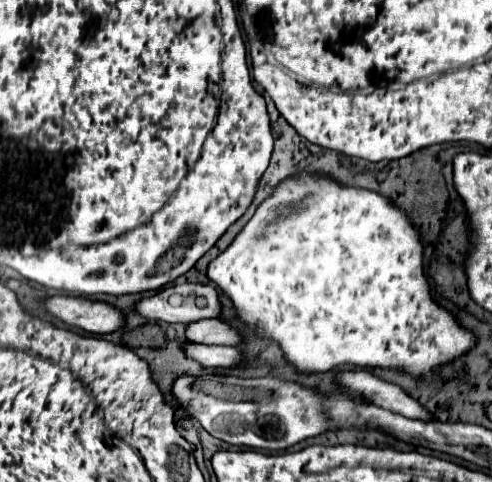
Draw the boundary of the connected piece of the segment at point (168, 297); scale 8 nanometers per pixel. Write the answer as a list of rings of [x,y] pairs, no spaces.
[[[183,283],[145,297],[139,301],[137,311],[149,319],[187,325],[201,319],[219,319],[221,303],[213,285]]]

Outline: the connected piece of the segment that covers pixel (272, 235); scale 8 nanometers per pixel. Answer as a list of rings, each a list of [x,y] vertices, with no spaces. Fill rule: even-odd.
[[[303,173],[301,177],[285,179],[273,191],[273,197],[265,199],[265,203],[259,205],[253,219],[235,237],[231,247],[209,263],[207,275],[213,283],[217,283],[231,297],[231,301],[237,309],[237,315],[245,323],[249,323],[253,327],[259,327],[259,333],[263,333],[265,337],[275,339],[281,345],[281,349],[285,351],[287,359],[297,367],[297,371],[300,373],[325,373],[333,367],[337,367],[337,365],[351,363],[351,365],[357,365],[357,367],[373,367],[373,365],[395,367],[395,369],[405,369],[411,375],[423,375],[431,369],[437,369],[439,365],[445,365],[445,363],[465,355],[473,347],[475,337],[469,331],[465,331],[463,327],[459,327],[455,317],[449,315],[443,307],[439,307],[431,299],[431,289],[429,289],[429,283],[425,279],[421,255],[423,255],[423,245],[419,241],[419,233],[407,221],[407,215],[399,207],[395,207],[389,199],[385,199],[381,195],[375,195],[367,189],[341,187],[335,181],[331,181],[329,177],[319,177],[315,173]]]

